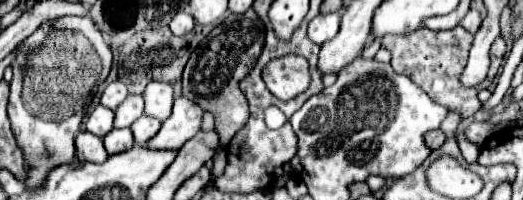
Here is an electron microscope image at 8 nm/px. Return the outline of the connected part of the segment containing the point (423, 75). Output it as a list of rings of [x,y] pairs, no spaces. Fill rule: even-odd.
[[[460,26],[452,28],[452,30],[437,32],[420,27],[410,34],[402,36],[400,34],[388,34],[388,36],[382,38],[382,46],[392,52],[392,62],[390,64],[392,64],[395,72],[406,74],[434,102],[446,106],[452,112],[458,112],[462,118],[470,118],[470,116],[474,116],[482,108],[477,93],[481,89],[488,88],[488,84],[497,76],[506,53],[504,38],[496,38],[496,42],[492,44],[490,49],[491,64],[486,79],[482,84],[466,88],[466,86],[462,86],[460,76],[462,76],[462,70],[466,66],[466,46],[470,48],[470,42],[472,42],[472,36]],[[454,48],[458,48],[458,52]],[[404,52],[406,52],[406,60],[404,60]]]

